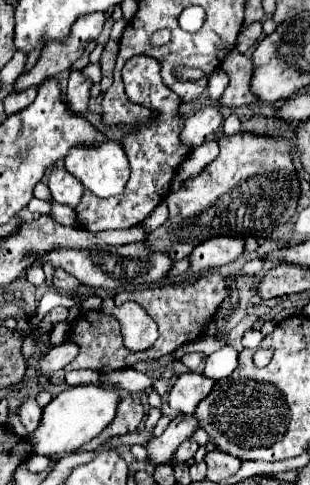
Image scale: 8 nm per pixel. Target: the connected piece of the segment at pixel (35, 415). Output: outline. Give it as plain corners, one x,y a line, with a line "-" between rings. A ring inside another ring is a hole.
25,397
17,409
17,415
19,415
23,427
27,429
27,433
33,433
33,427
37,427
37,421
41,417
41,407
37,405
35,399

